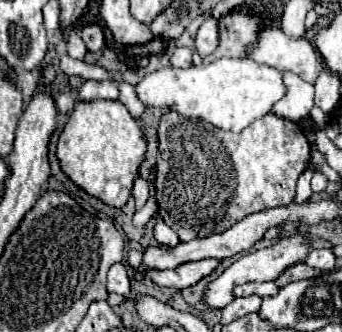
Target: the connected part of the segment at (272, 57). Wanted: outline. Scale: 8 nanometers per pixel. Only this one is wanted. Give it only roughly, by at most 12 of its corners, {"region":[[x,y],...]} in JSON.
{"region":[[263,28],[251,58],[315,82],[321,58],[307,38]]}

